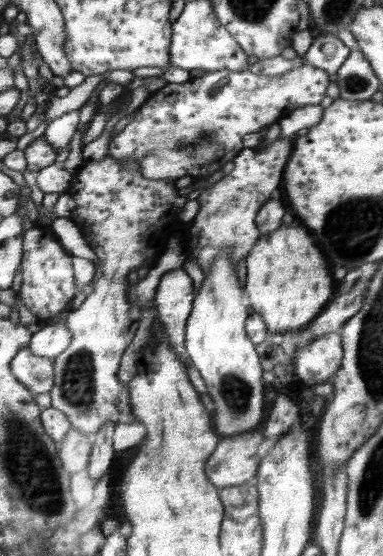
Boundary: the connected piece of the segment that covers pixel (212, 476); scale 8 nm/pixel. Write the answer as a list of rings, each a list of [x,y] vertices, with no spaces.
[[[260,430],[222,439],[205,465],[209,481],[221,489],[252,479],[259,467],[256,452],[264,439]]]

